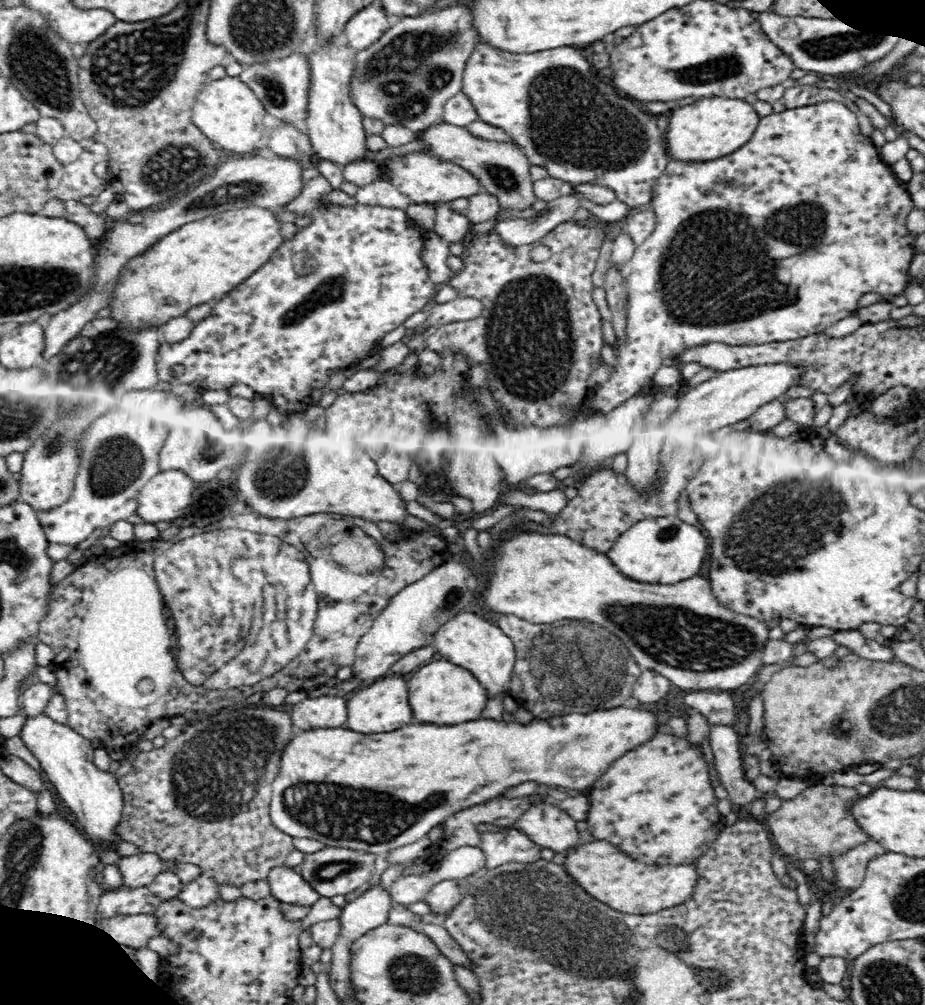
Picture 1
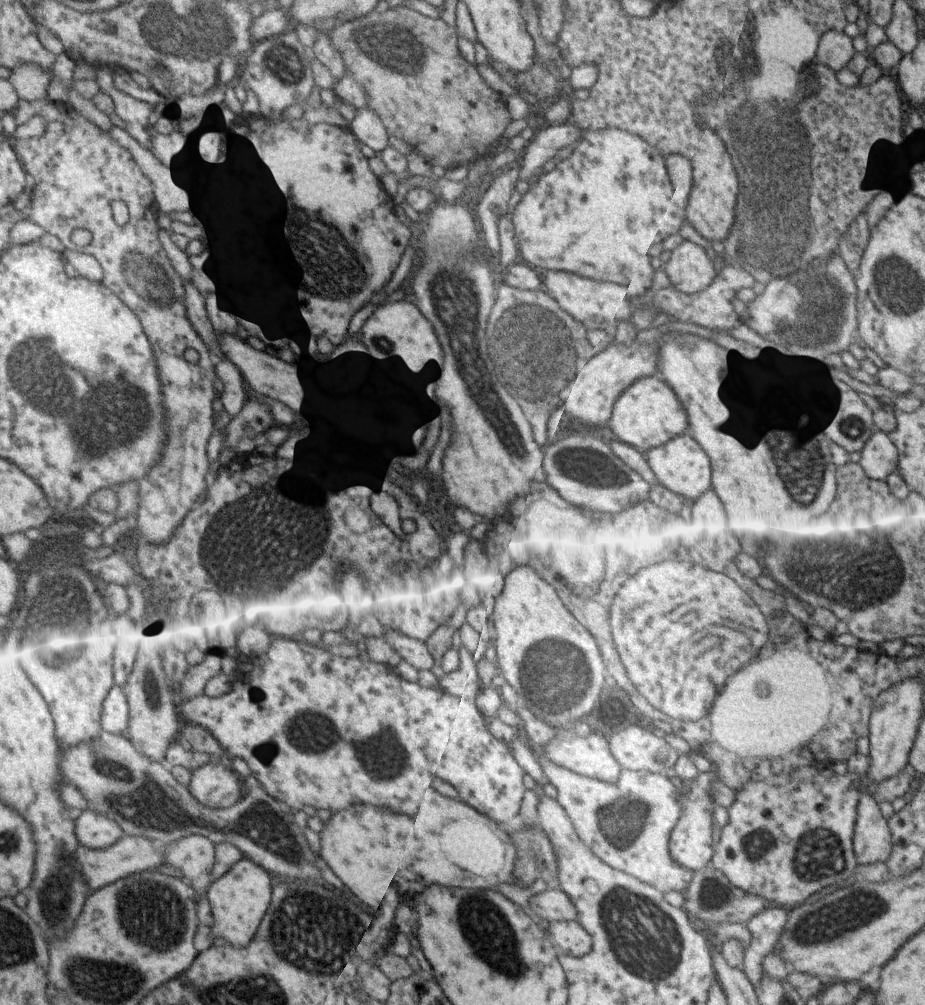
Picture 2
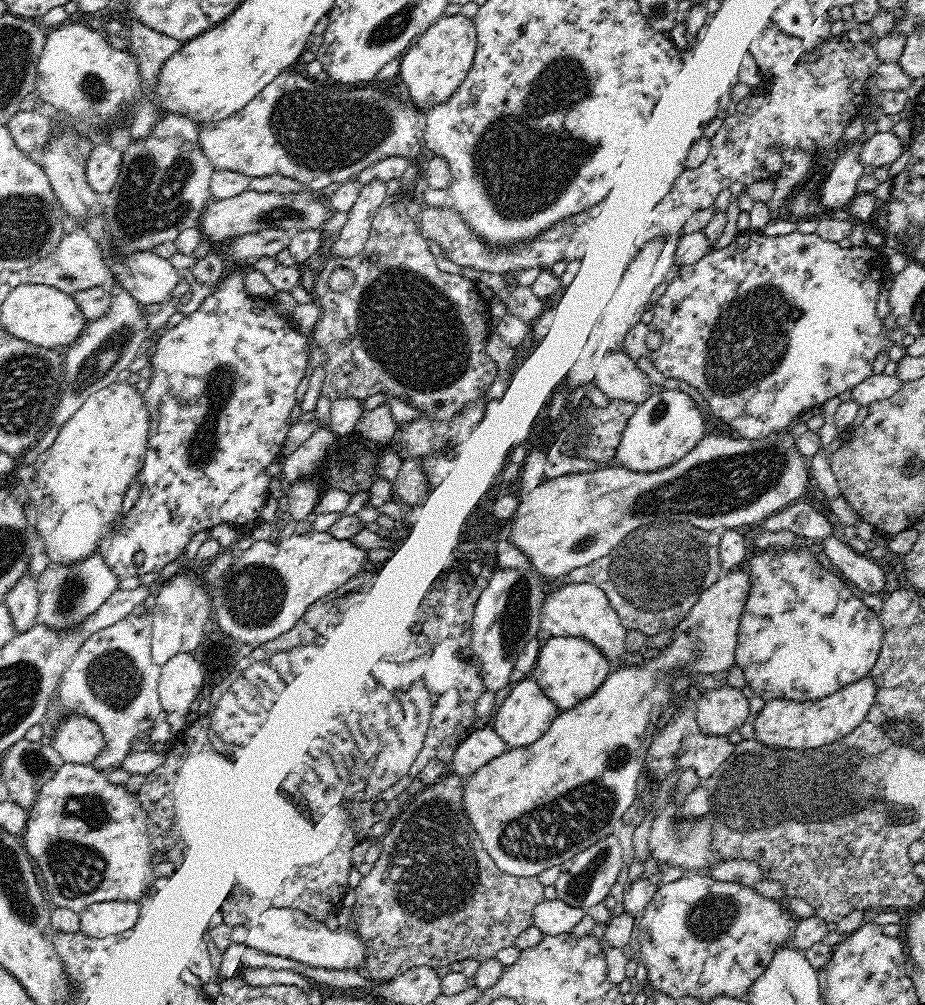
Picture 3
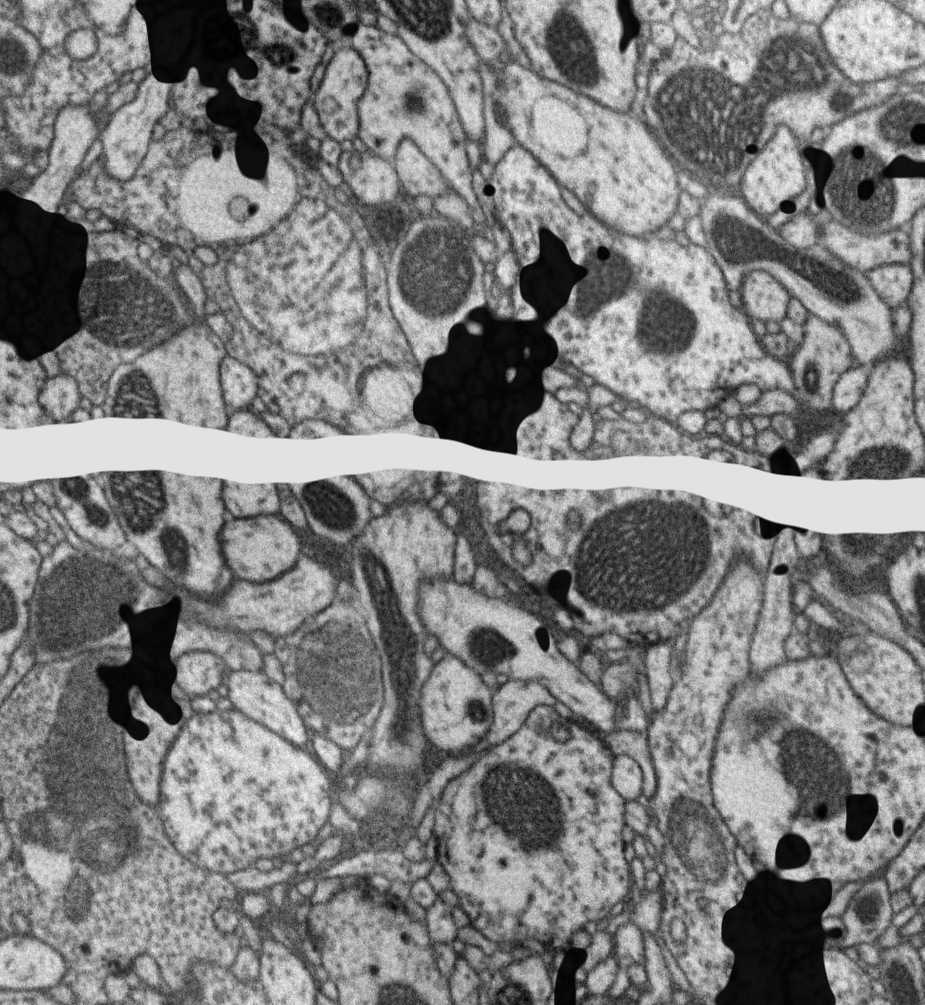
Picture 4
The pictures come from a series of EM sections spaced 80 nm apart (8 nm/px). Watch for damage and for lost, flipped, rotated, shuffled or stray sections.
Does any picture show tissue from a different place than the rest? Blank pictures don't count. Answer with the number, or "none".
none

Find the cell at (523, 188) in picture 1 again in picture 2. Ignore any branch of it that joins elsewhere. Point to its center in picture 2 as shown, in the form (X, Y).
(153, 723)

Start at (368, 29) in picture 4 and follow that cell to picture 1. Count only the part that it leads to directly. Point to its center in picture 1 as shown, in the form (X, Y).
(118, 454)

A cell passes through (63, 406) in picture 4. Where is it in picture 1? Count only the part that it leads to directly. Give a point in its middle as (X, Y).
(287, 884)

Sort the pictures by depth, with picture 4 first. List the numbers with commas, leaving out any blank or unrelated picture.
4, 2, 3, 1

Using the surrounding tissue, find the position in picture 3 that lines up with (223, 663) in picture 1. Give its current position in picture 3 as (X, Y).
(375, 770)

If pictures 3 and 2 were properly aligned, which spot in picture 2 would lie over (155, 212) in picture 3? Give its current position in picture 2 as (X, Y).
(145, 786)

